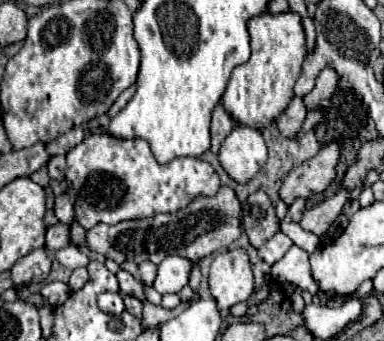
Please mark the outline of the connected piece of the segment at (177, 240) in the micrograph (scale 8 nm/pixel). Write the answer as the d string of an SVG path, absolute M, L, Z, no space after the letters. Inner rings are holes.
M222 186L214 196L194 200L192 204L188 204L186 208L182 208L174 214L160 214L154 218L146 218L146 220L128 220L128 222L120 222L116 226L96 224L92 230L88 230L88 248L104 254L106 258L112 258L118 264L122 264L124 260L134 260L136 264L150 260L154 264L160 264L168 256L200 260L216 250L228 248L234 240L238 240L238 236L240 236L240 202L232 188Z

